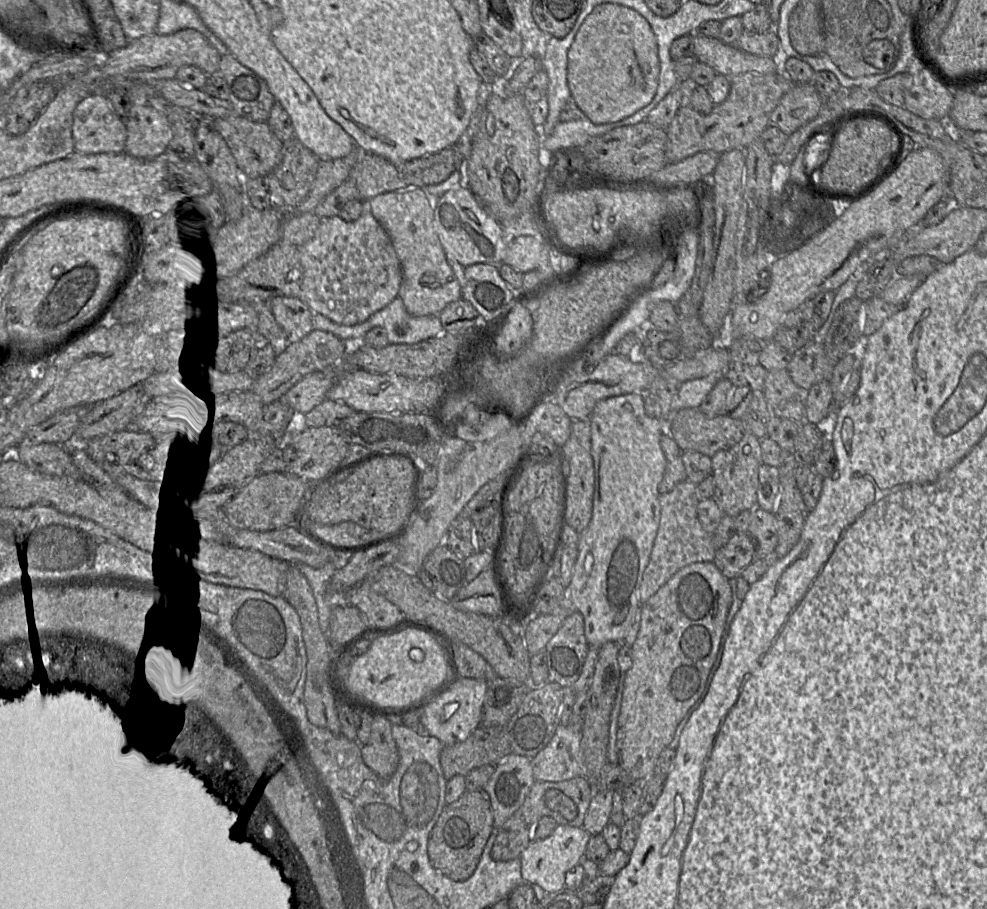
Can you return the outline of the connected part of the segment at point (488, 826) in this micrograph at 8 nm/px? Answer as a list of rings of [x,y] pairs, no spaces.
[[[484,789],[465,791],[456,801],[444,806],[429,833],[427,851],[430,863],[454,881],[465,881],[475,872],[485,845],[494,830],[489,794]]]

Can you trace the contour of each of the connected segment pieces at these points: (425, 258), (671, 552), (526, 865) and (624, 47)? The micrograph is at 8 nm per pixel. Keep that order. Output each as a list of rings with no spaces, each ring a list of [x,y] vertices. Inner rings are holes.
[[[411,188],[384,193],[366,202],[392,241],[403,276],[398,297],[403,300],[407,313],[414,317],[438,315],[449,303],[462,298],[459,278],[449,265],[434,230],[436,199],[421,188]]]
[[[688,479],[678,484],[670,492],[660,495],[661,520],[650,560],[642,578],[639,591],[640,606],[653,596],[678,570],[693,563],[711,562],[714,560],[716,548],[713,544],[713,536],[703,529],[698,519],[697,507],[699,502],[697,485]]]
[[[557,825],[549,837],[532,841],[520,856],[524,882],[536,884],[546,893],[559,893],[564,890],[566,873],[585,858],[590,837],[591,834],[583,827]]]
[[[622,5],[595,6],[568,51],[571,98],[594,124],[620,121],[650,104],[659,74],[658,46],[650,24],[641,14]]]

